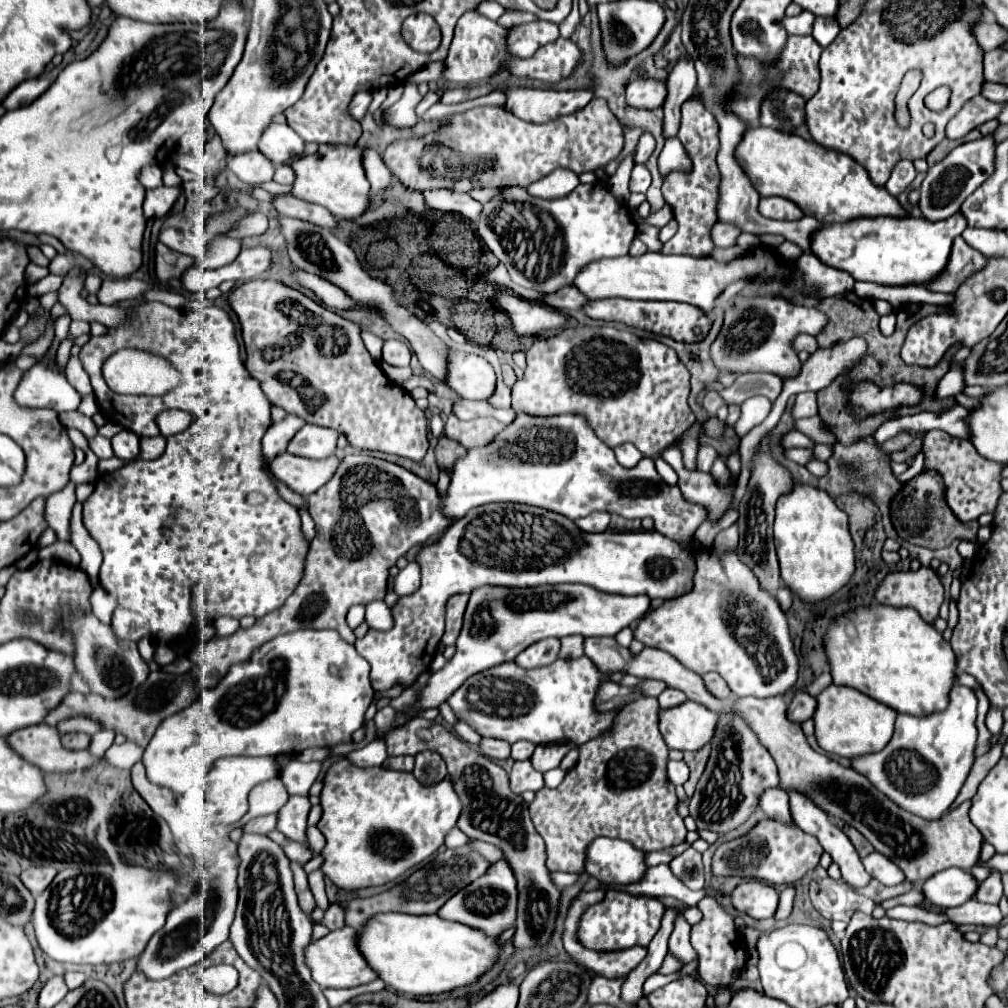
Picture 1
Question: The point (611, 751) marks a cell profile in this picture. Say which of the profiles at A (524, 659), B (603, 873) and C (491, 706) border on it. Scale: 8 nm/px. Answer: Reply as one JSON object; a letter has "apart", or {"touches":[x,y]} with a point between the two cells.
{"A":"apart","B":{"touches":[610,838]},"C":{"touches":[605,734]}}

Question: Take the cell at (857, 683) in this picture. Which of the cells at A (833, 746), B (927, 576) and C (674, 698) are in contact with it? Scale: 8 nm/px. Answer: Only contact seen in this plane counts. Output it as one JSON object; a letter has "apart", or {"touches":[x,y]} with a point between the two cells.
{"A":{"touches":[868,696]},"B":{"touches":[905,607]},"C":"apart"}

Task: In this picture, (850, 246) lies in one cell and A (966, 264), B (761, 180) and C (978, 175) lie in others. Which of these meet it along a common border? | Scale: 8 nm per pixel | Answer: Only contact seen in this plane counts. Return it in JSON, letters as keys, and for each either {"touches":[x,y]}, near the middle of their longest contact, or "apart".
{"A":{"touches":[947,261]},"B":{"touches":[868,217]},"C":{"touches":[939,220]}}

